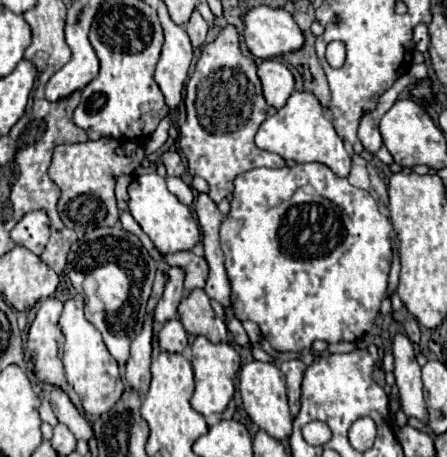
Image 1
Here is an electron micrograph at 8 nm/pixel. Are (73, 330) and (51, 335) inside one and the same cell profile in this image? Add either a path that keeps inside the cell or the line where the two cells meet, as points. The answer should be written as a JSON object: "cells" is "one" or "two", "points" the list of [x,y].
{"cells":"two","points":[[63,301],[63,313],[60,317],[59,326],[60,329],[64,332],[64,347]]}

